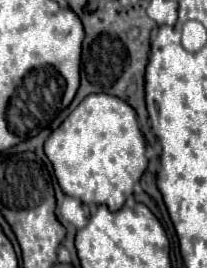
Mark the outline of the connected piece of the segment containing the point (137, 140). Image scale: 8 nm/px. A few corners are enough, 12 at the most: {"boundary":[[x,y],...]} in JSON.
{"boundary":[[86,96],[44,152],[66,196],[122,208],[148,166],[136,112]]}

